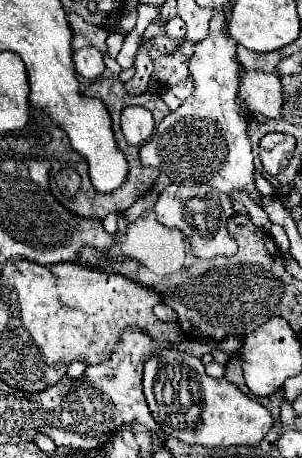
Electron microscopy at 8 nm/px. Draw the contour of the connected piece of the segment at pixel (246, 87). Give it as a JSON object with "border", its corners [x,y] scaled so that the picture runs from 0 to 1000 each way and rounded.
{"border":[[[818,155],[798,177],[798,212],[818,225],[818,238],[831,247],[877,251],[891,260],[937,260],[930,234],[937,234],[937,186],[924,168],[904,168],[891,159],[851,159]]]}

